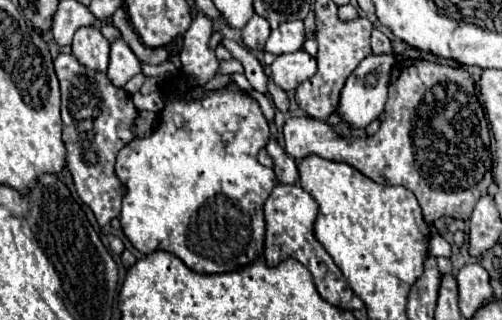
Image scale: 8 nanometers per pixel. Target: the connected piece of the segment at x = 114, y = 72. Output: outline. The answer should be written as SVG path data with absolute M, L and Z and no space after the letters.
M122 39L114 41L110 45L110 63L106 69L112 85L122 89L136 73L140 73L140 61L132 53L132 49Z

